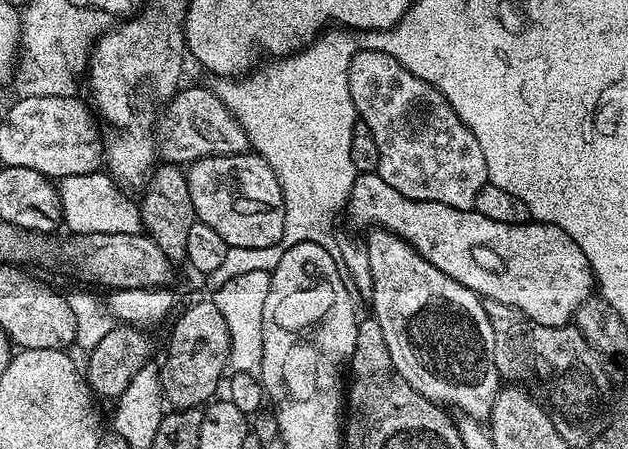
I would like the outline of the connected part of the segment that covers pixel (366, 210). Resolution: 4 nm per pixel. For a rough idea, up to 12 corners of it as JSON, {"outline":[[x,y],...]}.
{"outline":[[358,174],[347,214],[535,324],[595,290],[583,248],[532,220],[420,202]]}

